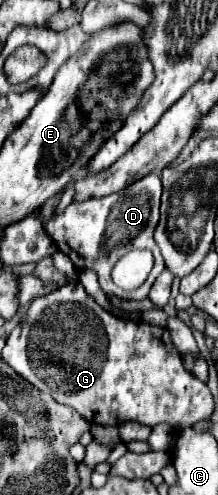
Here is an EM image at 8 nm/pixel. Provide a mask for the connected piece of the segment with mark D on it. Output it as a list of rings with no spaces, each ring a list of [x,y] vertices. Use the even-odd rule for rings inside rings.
[[[148,174],[116,194],[104,198],[90,198],[84,202],[72,202],[60,214],[52,214],[48,220],[44,220],[44,216],[40,214],[40,220],[44,230],[52,236],[58,250],[68,254],[68,258],[74,262],[78,270],[92,268],[98,272],[100,288],[106,296],[116,296],[122,300],[144,300],[150,292],[152,282],[164,270],[164,258],[160,254],[160,248],[154,242],[154,228],[160,216],[160,194],[162,194],[160,176]],[[136,248],[146,248],[154,254],[154,268],[138,290],[126,292],[116,288],[110,274],[116,260]]]

